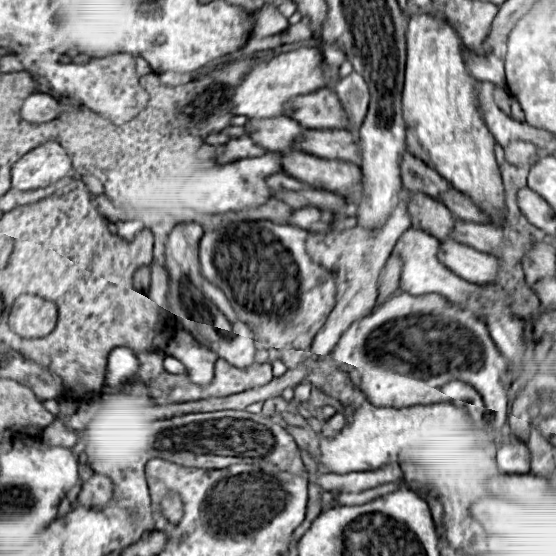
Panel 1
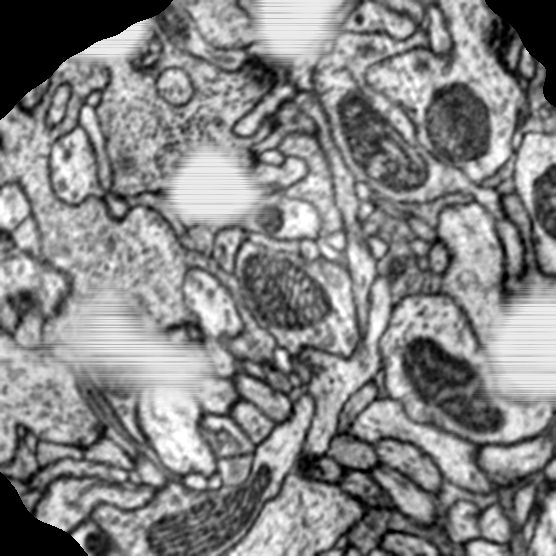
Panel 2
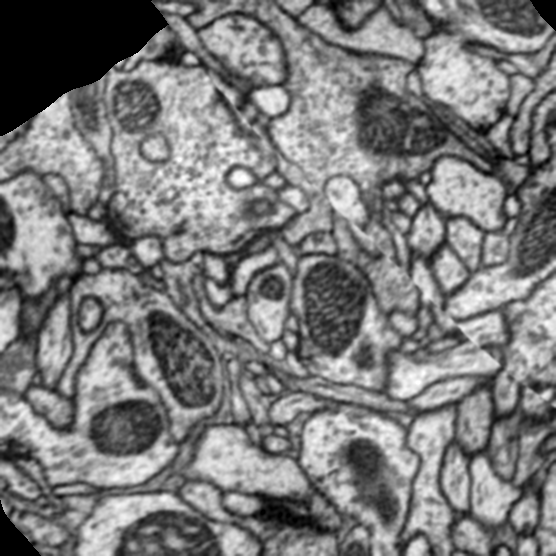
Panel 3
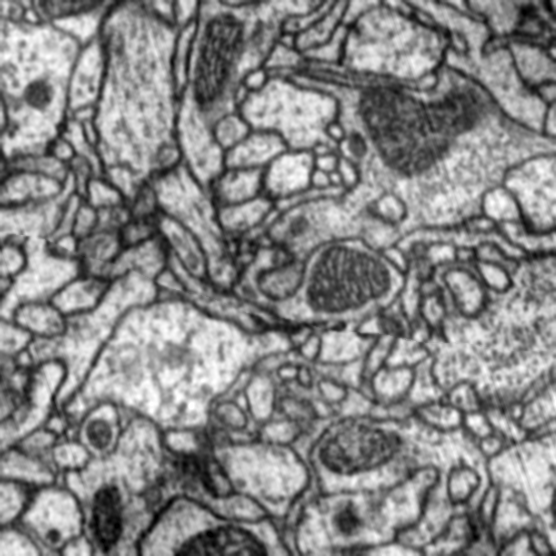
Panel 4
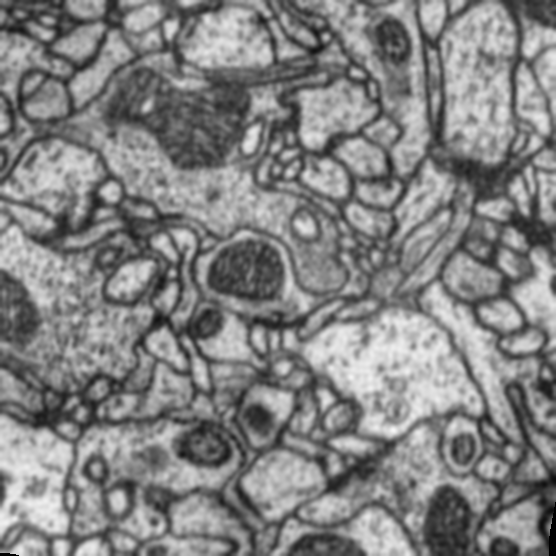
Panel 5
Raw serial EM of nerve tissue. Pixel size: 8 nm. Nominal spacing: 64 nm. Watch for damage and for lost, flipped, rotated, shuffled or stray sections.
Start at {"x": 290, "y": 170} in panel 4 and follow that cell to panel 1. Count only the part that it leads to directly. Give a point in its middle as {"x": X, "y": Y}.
{"x": 277, "y": 133}

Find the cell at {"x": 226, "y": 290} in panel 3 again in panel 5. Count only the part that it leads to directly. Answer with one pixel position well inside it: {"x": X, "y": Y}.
{"x": 168, "y": 391}

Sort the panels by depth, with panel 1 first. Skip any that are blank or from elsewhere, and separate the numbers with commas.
1, 2, 3, 4, 5

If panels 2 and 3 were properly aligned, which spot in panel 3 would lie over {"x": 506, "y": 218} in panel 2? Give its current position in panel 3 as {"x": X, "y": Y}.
{"x": 209, "y": 492}

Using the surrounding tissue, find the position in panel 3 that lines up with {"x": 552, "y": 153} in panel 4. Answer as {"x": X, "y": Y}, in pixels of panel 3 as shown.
{"x": 275, "y": 27}

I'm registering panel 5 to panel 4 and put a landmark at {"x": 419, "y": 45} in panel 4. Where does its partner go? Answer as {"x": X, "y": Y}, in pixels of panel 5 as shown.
{"x": 195, "y": 36}

